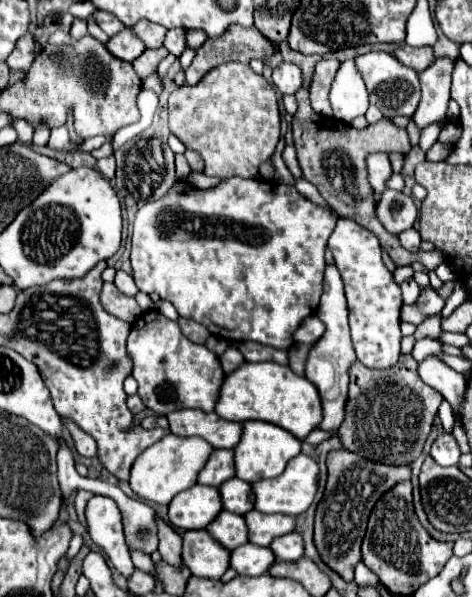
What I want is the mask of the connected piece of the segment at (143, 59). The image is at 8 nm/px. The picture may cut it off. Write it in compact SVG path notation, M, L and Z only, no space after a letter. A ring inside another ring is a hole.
M166 48L146 49L146 52L144 52L140 58L136 58L136 60L132 62L132 66L136 68L136 74L144 80L144 78L148 78L150 74L156 72L158 64L160 64L168 54L170 54L170 52L168 52Z

